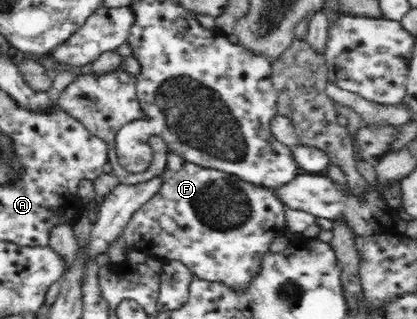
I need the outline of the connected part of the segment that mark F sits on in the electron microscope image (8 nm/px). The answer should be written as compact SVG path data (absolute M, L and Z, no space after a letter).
M171 151L167 155L166 169L161 177L163 184L160 190L133 213L121 238L107 252L110 261L115 264L123 262L129 253L125 250L132 248L131 251L141 251L162 261L180 261L192 271L195 278L226 285L241 295L253 283L254 276L262 267L263 256L269 252L274 239L288 234L286 205L269 188L248 184L235 175L217 169L194 165Z

